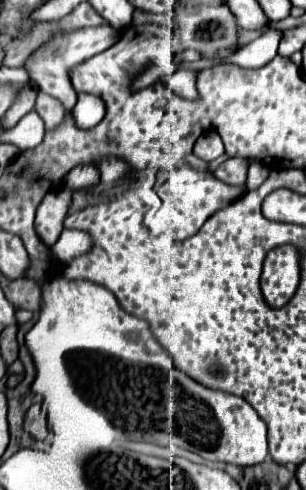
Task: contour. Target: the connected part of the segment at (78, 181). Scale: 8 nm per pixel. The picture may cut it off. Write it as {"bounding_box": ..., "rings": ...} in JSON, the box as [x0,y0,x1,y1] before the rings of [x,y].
{"bounding_box":[64,163,100,190],"rings":[[[82,163],[82,165],[76,165],[65,177],[64,184],[72,190],[81,190],[82,187],[88,187],[88,185],[96,185],[100,183],[100,173],[94,165],[90,163]]]}

